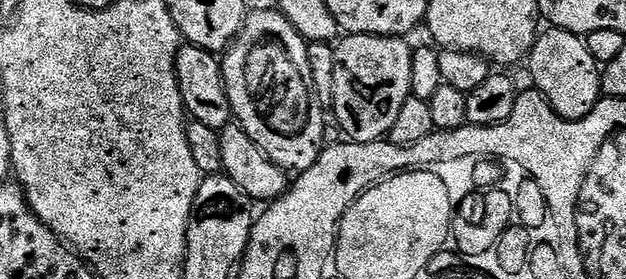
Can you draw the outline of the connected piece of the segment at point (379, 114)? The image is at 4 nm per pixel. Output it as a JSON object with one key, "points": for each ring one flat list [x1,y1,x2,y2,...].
{"points":[[350,34,339,39,335,47,334,92,331,109,336,110,336,118,345,130,347,137,354,142,381,141,394,128,402,104,412,97,410,88,410,64,412,63,411,45,407,46,403,37,383,38,377,34]]}

